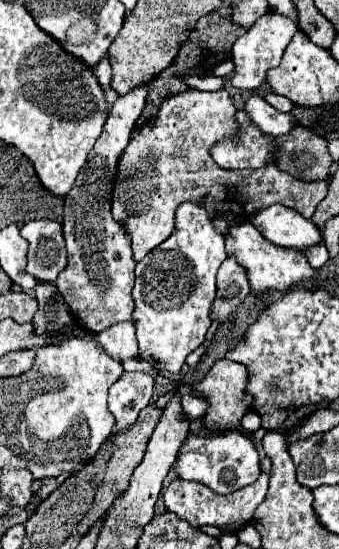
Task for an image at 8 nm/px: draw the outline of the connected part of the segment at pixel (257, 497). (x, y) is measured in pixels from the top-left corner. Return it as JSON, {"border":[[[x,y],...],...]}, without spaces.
{"border":[[[262,473],[254,485],[248,485],[230,495],[218,495],[202,483],[174,479],[170,483],[170,487],[164,491],[164,503],[166,503],[168,511],[174,511],[180,519],[188,521],[196,529],[212,525],[212,527],[218,527],[224,531],[228,529],[228,533],[238,533],[242,527],[246,527],[252,521],[252,515],[254,515],[256,507],[264,501],[266,491],[268,491],[268,475],[266,473]]]}

